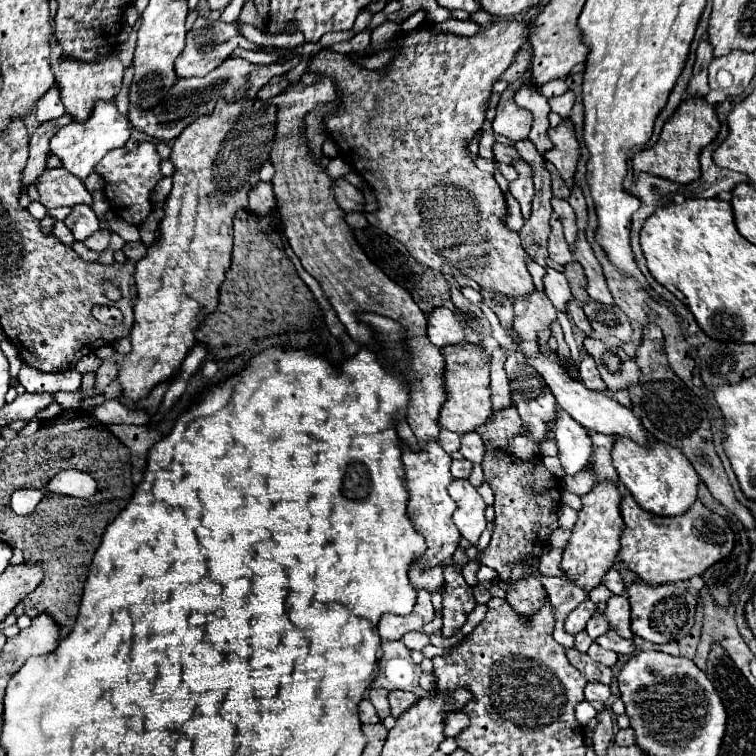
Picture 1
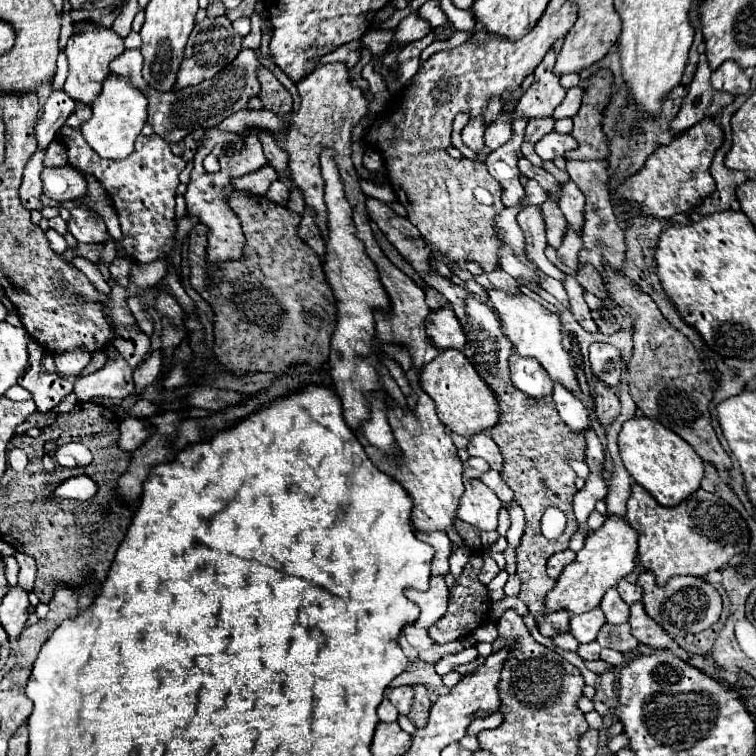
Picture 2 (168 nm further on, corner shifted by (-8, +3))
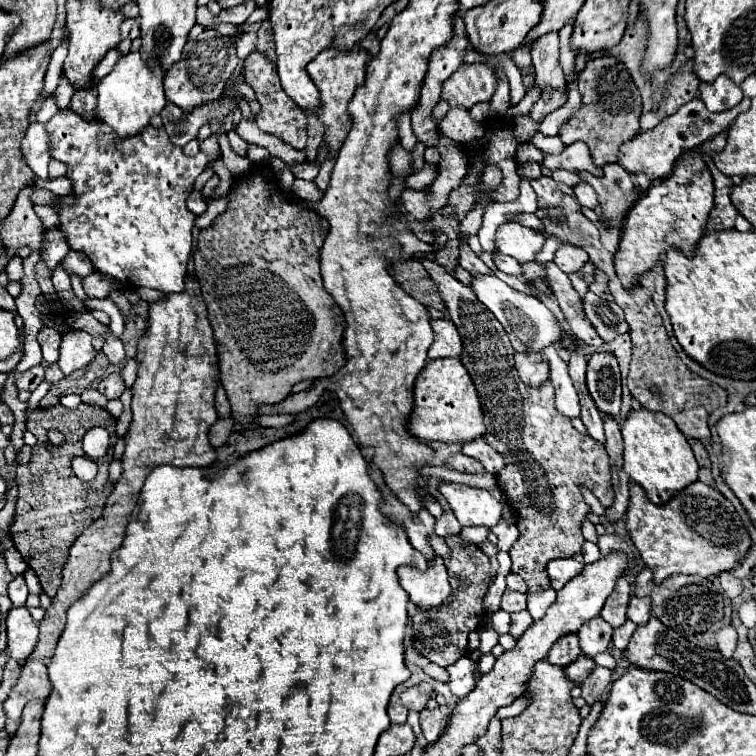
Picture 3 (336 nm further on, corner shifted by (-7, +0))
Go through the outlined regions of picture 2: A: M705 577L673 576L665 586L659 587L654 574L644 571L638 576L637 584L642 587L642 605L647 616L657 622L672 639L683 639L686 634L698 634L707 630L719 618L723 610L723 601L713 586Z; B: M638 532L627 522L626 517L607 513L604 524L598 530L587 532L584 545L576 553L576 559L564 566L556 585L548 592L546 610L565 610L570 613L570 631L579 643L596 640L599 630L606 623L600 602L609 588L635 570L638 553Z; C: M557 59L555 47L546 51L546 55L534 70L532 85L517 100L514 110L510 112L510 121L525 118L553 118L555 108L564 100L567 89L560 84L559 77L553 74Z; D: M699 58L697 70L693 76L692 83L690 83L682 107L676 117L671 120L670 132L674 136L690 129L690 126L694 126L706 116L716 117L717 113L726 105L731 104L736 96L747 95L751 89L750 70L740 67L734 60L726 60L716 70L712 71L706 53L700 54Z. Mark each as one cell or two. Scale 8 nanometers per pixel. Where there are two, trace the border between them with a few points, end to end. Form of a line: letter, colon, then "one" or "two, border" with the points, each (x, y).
A: one
B: two, border (598, 605), (582, 613), (570, 615)
C: one
D: two, border (712, 71), (709, 82), (716, 89), (725, 90), (734, 97)

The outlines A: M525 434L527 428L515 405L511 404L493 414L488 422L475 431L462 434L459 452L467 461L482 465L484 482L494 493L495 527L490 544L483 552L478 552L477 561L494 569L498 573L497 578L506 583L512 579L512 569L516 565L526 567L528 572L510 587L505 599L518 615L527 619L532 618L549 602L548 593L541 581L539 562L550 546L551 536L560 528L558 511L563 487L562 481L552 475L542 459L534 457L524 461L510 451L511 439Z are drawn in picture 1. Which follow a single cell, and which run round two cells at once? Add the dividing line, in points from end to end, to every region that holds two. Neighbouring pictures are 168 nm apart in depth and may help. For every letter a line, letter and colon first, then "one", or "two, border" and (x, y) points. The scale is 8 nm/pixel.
A: two, border (476, 430), (484, 448), (481, 463)

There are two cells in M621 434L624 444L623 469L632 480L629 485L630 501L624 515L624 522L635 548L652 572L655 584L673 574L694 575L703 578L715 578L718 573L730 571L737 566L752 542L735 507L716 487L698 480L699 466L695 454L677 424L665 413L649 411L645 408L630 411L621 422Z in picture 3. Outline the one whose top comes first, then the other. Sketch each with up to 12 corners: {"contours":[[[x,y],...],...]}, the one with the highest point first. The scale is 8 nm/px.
{"contours":[[[665,413],[621,422],[623,469],[662,505],[698,481],[695,454]],[[698,480],[657,505],[631,482],[624,522],[655,584],[715,578],[752,542]]]}

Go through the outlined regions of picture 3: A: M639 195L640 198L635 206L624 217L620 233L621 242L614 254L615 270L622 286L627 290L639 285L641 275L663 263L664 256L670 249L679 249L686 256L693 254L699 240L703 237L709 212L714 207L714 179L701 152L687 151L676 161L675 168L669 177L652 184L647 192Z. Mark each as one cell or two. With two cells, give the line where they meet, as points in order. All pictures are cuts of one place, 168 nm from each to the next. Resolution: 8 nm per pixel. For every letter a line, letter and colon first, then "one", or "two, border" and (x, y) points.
A: one

